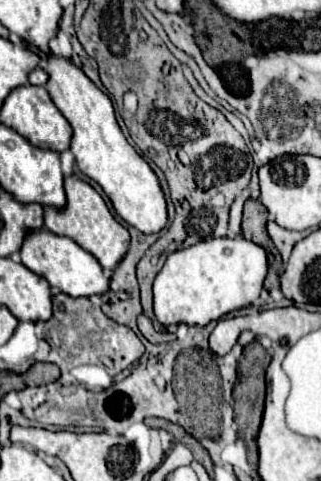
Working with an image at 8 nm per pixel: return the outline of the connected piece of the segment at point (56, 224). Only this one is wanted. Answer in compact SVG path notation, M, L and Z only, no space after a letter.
M67 176L65 192L67 192L67 206L63 210L49 208L49 206L45 208L45 226L57 236L67 236L67 238L75 240L83 250L93 254L105 270L113 270L117 266L117 262L121 262L121 258L125 258L125 254L129 250L127 228L123 228L113 218L113 214L109 212L109 208L103 202L103 198L99 196L99 192L93 186L89 186L87 182L83 182L75 176Z

